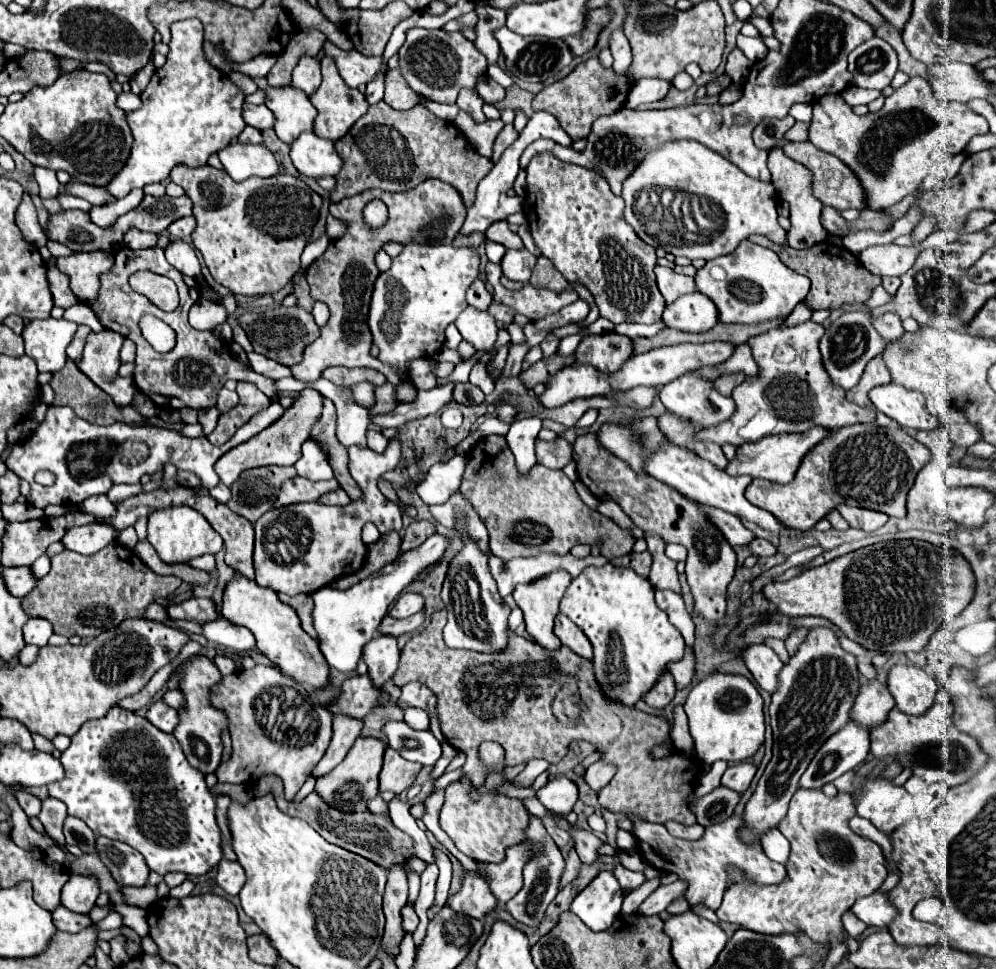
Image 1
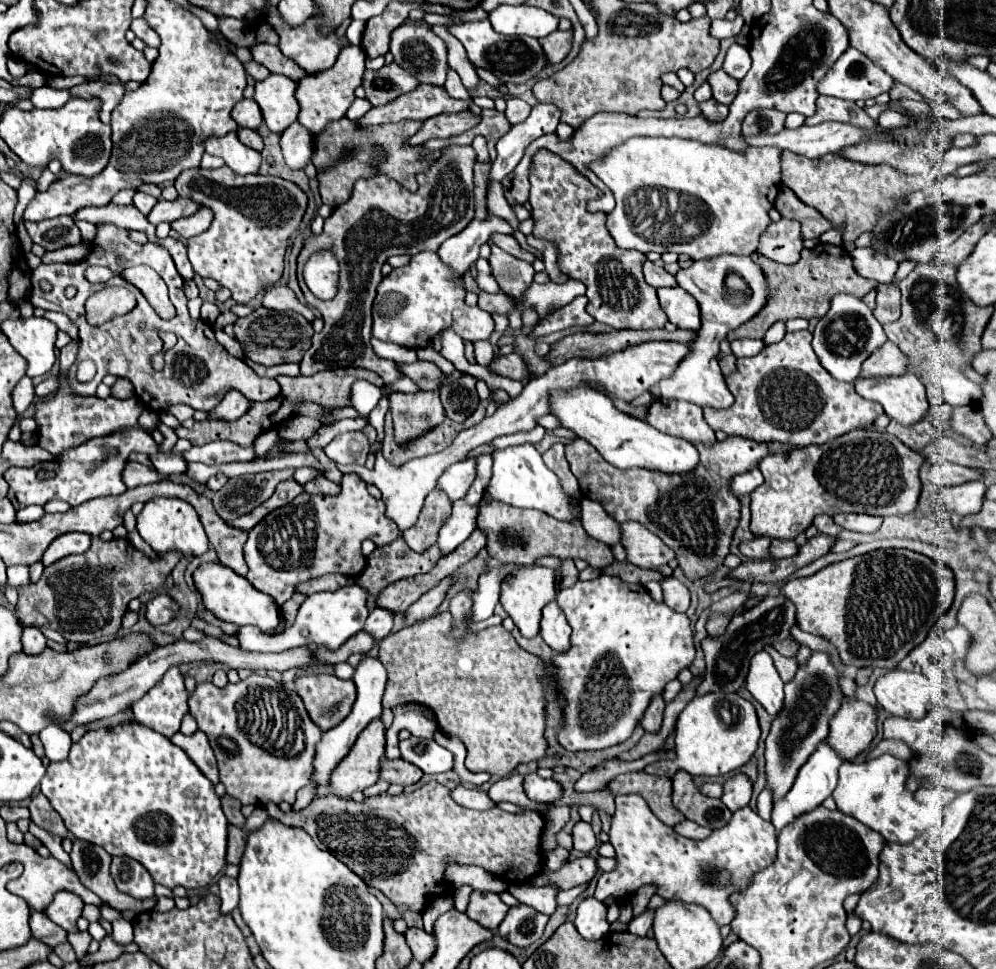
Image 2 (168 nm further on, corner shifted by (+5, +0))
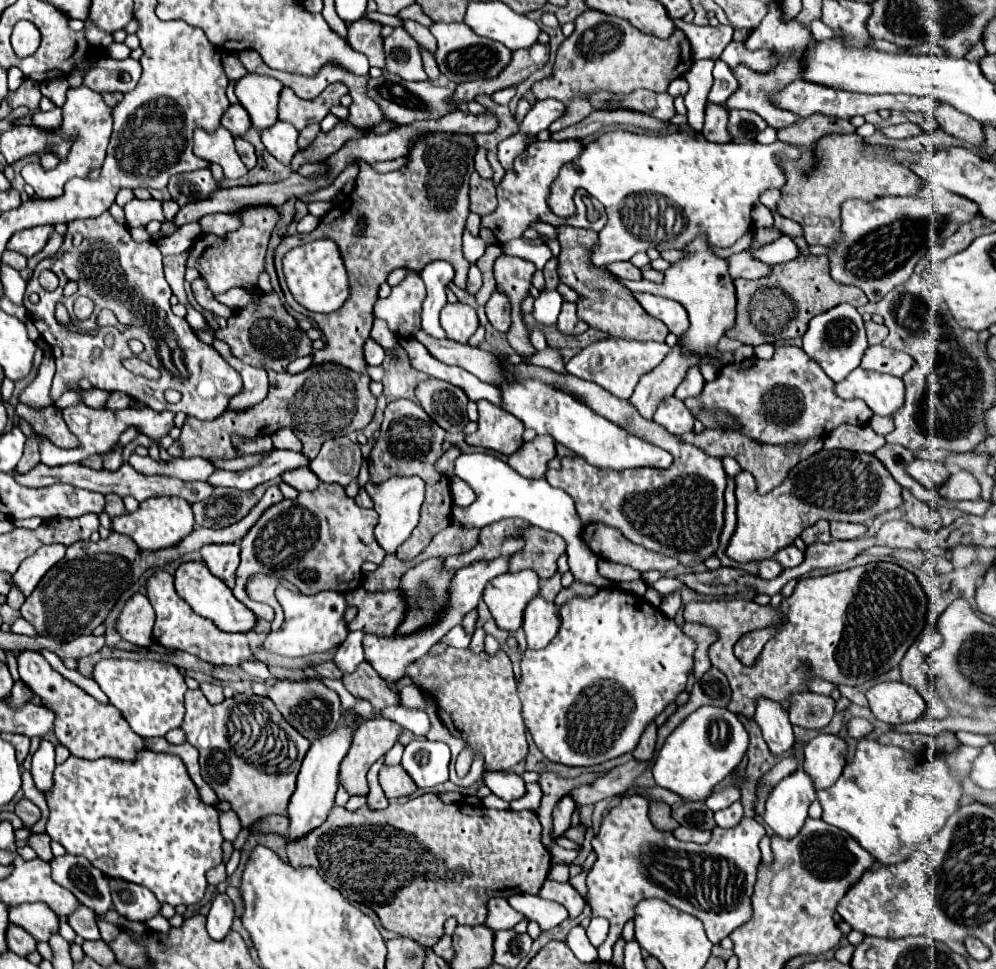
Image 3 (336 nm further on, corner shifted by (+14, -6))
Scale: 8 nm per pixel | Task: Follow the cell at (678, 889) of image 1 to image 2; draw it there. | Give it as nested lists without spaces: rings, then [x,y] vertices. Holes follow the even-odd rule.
[[[645,908],[639,916],[635,916],[635,918],[629,922],[629,932],[637,934],[637,936],[645,936],[645,934],[649,932],[649,928],[653,926],[653,914],[655,914],[655,910]]]

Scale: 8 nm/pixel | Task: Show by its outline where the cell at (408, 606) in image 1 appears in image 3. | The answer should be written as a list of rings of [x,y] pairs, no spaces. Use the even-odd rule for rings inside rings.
[[[350,632],[344,644],[338,646],[338,652],[334,656],[334,664],[342,674],[350,674],[358,668],[358,664],[364,660],[362,650],[362,634],[364,632]]]

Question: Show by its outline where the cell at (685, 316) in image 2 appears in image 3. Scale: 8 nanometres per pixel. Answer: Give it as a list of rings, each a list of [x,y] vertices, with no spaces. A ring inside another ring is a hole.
[[[634,292],[634,298],[640,302],[640,306],[654,318],[662,320],[668,330],[676,336],[682,336],[690,322],[688,322],[688,316],[686,316],[686,310],[670,300],[670,298],[662,298],[662,296],[656,296],[656,294],[646,294],[646,292]]]

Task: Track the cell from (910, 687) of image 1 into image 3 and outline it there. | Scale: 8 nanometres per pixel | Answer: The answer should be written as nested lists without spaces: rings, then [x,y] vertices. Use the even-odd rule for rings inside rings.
[[[880,682],[866,692],[866,698],[872,714],[890,726],[914,722],[926,712],[922,696],[904,682]]]

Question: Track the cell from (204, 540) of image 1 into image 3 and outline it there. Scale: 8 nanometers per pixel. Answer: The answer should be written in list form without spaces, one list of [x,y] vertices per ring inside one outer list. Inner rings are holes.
[[[150,498],[140,504],[136,512],[126,512],[112,518],[112,530],[128,534],[142,550],[160,550],[178,544],[194,528],[194,514],[186,500],[182,498]]]

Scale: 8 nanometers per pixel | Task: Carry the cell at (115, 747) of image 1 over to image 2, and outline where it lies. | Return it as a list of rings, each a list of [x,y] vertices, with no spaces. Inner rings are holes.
[[[137,722],[89,730],[61,762],[49,762],[41,792],[63,818],[67,830],[91,844],[103,846],[113,856],[131,856],[141,862],[155,882],[175,888],[207,886],[225,866],[227,818],[213,784],[201,770],[163,734]]]

